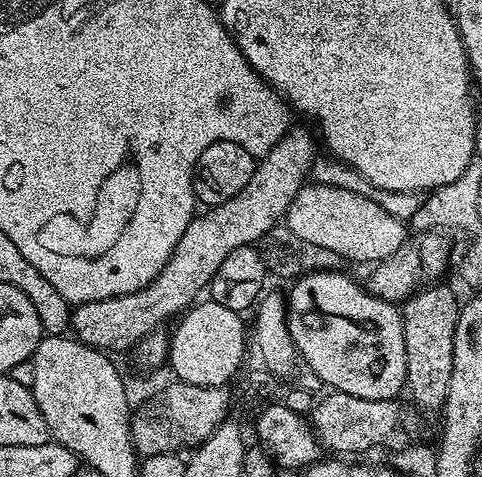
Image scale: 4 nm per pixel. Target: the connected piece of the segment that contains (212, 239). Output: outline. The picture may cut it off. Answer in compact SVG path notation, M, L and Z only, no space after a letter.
M290 127L268 155L258 160L254 174L250 174L250 182L246 182L234 198L213 204L193 216L190 226L186 226L186 234L178 238L178 246L170 254L158 278L145 288L134 294L75 305L70 325L75 339L106 353L117 354L127 348L129 351L164 326L160 324L166 323L171 316L179 317L197 303L201 295L199 292L211 285L214 274L218 274L218 266L222 266L231 252L238 250L238 246L259 245L260 239L287 217L290 202L294 202L309 179L318 157L318 140L313 133L312 136L304 128Z

